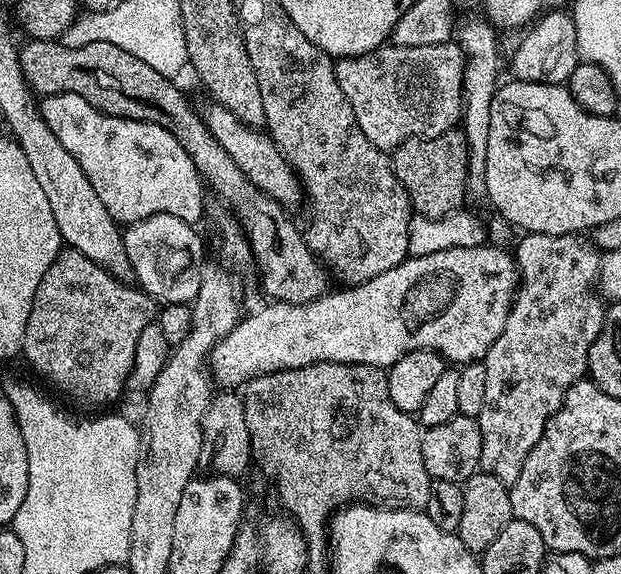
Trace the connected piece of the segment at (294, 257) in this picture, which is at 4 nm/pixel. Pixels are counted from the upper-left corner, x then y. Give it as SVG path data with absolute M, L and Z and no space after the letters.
M37 38L22 43L19 64L25 80L36 95L72 94L81 96L103 114L118 118L161 124L189 152L199 177L228 206L230 213L247 233L251 245L254 269L259 269L259 282L268 299L289 304L305 304L328 293L329 271L316 258L303 239L303 230L295 227L286 207L273 200L261 188L253 185L233 164L233 156L217 144L202 115L178 90L176 83L144 61L117 48L114 44L93 43L81 48L69 48L59 40Z

